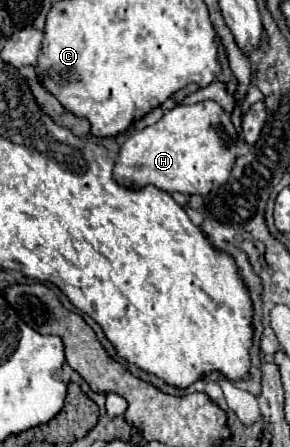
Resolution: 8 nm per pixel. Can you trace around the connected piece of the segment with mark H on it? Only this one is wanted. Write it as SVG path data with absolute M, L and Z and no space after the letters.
M203 101L195 105L177 105L151 127L143 131L135 131L119 149L119 157L113 169L115 181L129 187L129 189L143 189L147 185L155 185L167 193L185 193L185 195L207 195L211 189L221 187L227 181L233 165L235 165L235 145L237 145L237 131L231 123L231 117L215 103Z

